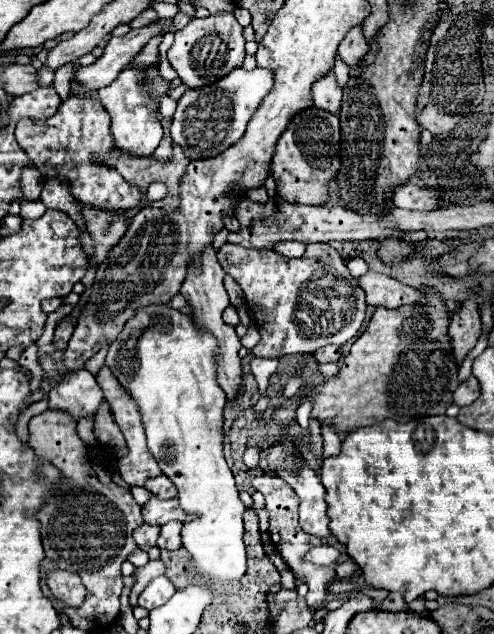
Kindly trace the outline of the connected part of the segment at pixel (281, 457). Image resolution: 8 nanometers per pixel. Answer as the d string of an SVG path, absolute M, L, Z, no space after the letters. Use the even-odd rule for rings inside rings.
M288 438L284 442L278 442L274 446L268 448L268 454L266 454L266 462L270 466L270 470L280 476L282 480L288 482L288 486L296 492L296 496L300 498L300 506L298 506L298 512L300 512L300 526L304 532L308 534L314 534L314 536L328 536L330 530L328 530L328 516L326 516L326 488L322 486L320 478L318 478L318 472L314 468L310 468L306 464L306 460L300 456L300 450L298 450L298 438Z

